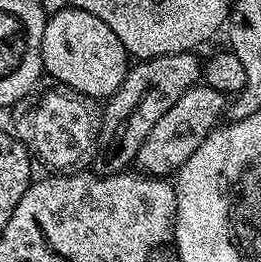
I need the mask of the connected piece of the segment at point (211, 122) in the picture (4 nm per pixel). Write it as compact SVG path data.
M197 84L191 86L186 92L182 92L182 96L178 96L178 101L174 103L174 108L168 109L158 119L158 124L154 124L154 128L150 128L150 136L146 136L146 140L142 140L142 148L138 148L136 153L135 165L139 167L145 174L153 176L172 176L179 171L182 164L186 164L186 160L190 160L190 156L194 156L194 152L198 152L198 148L206 140L206 136L210 136L217 126L221 125L224 109L228 106L229 99L222 92L215 91L214 88L205 84Z

